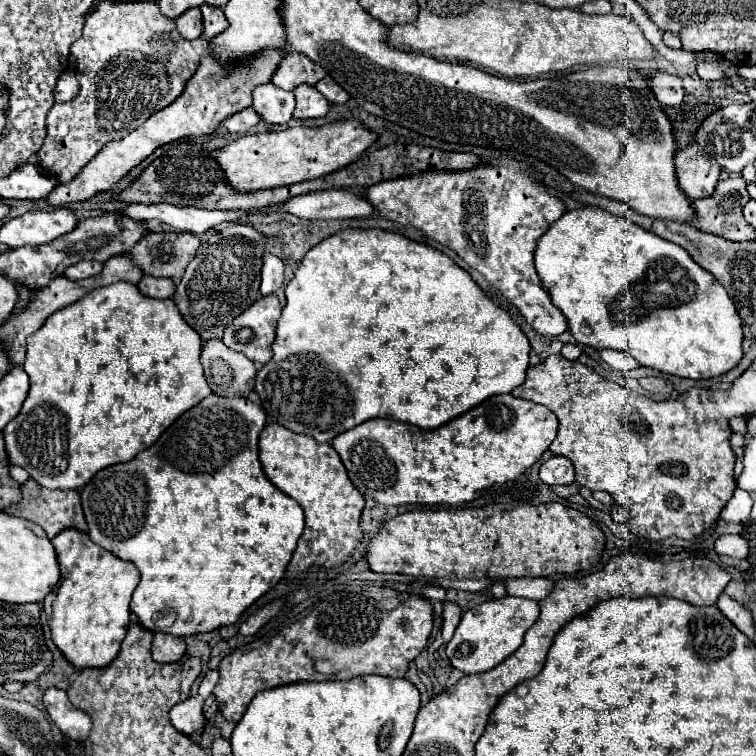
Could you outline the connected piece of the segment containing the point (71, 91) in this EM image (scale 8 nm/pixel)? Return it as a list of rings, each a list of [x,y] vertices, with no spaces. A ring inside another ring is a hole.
[[[67,68],[59,76],[59,80],[57,80],[57,86],[55,86],[55,102],[73,100],[77,94],[79,94],[79,84],[77,84],[75,72],[71,68]]]

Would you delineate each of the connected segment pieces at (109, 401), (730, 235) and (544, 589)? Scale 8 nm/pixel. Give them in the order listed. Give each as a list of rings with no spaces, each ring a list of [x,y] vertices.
[[[117,282],[109,284],[97,290],[91,290],[87,296],[83,296],[79,302],[61,308],[59,312],[51,314],[43,328],[39,328],[35,334],[27,338],[27,358],[23,364],[23,370],[27,372],[31,380],[29,394],[23,402],[21,412],[3,428],[5,436],[5,452],[9,456],[9,464],[21,466],[29,472],[29,478],[35,480],[37,484],[49,488],[49,490],[81,490],[99,470],[119,464],[119,462],[129,462],[133,460],[141,450],[147,450],[153,442],[159,440],[159,436],[189,408],[199,404],[203,398],[211,394],[211,388],[203,376],[203,366],[201,366],[201,338],[199,334],[183,320],[179,310],[175,308],[173,300],[151,300],[139,292],[137,286],[127,284],[127,282]]]
[[[735,176],[735,178],[729,178],[729,180],[721,180],[715,188],[715,192],[707,198],[701,198],[701,200],[695,200],[693,202],[693,208],[695,208],[695,216],[691,218],[691,226],[701,230],[701,232],[707,232],[707,234],[715,234],[715,236],[721,236],[725,240],[731,240],[731,242],[745,242],[745,240],[755,240],[755,228],[751,228],[751,224],[743,218],[743,206],[751,200],[747,190],[745,190],[745,180]]]
[[[509,578],[503,580],[507,586],[507,594],[521,596],[521,598],[533,598],[535,602],[543,600],[549,590],[553,590],[555,580],[551,578]]]

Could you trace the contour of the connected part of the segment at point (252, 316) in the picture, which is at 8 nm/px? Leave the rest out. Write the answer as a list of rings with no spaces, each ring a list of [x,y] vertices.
[[[263,296],[225,326],[221,340],[225,346],[243,352],[255,364],[267,364],[271,360],[271,344],[279,316],[281,304],[277,296]]]

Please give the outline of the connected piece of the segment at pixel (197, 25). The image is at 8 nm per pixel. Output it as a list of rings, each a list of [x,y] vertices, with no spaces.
[[[191,8],[187,12],[183,12],[177,20],[177,30],[183,38],[199,38],[203,36],[203,20],[201,20],[201,10],[199,8]]]

